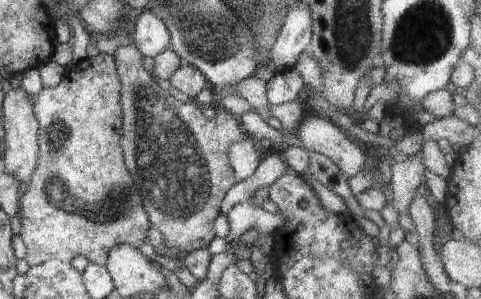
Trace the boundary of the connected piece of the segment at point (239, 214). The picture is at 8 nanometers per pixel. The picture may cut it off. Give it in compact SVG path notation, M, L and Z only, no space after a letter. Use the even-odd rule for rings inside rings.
M254 199L239 202L230 209L226 217L230 230L225 239L231 245L234 245L251 229L258 228L260 234L272 236L275 230L284 224L282 213L266 211L258 206Z

